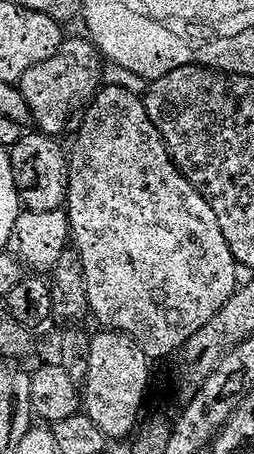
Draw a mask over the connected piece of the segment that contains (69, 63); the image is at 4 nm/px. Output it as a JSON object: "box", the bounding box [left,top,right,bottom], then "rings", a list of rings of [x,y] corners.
{"box":[19,38,103,137],"rings":[[[67,38],[59,52],[48,61],[34,65],[19,81],[19,89],[30,108],[33,126],[42,134],[58,137],[65,129],[74,104],[84,94],[93,96],[103,84],[103,56],[91,40]]]}

